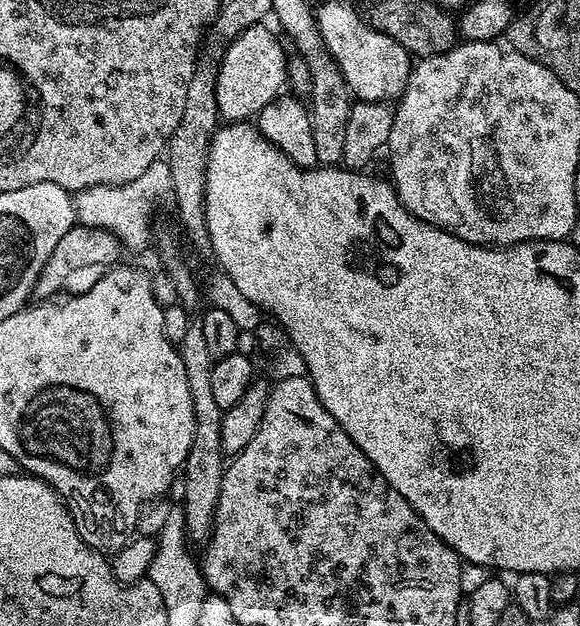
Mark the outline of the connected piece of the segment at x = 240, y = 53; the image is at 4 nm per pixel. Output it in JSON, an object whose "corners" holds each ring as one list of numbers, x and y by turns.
{"corners":[[262,23,252,25,225,46,222,70,216,73,218,112,223,122,242,123,247,119,257,118,258,112,283,92,282,84,288,81,288,53,282,50,273,31,265,27]]}

